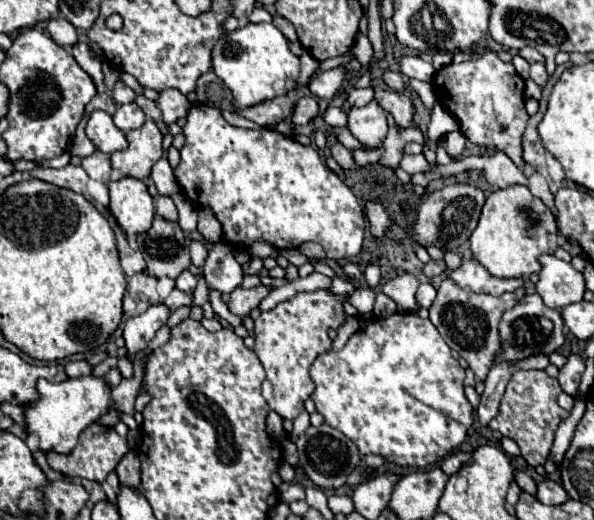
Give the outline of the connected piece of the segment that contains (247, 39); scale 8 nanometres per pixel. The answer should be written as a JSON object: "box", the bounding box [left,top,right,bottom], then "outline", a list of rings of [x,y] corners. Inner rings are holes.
{"box":[212,24,300,108],"outline":[[[246,24],[222,36],[212,50],[212,68],[232,90],[238,108],[250,108],[276,96],[296,90],[300,76],[300,58],[290,52],[288,40],[272,24]]]}

